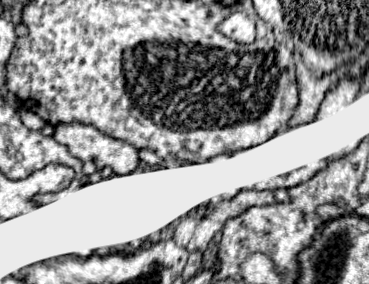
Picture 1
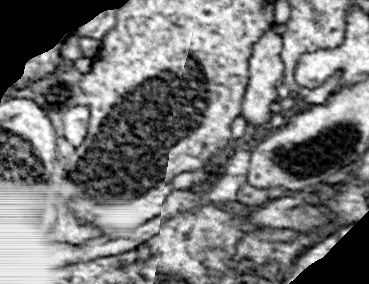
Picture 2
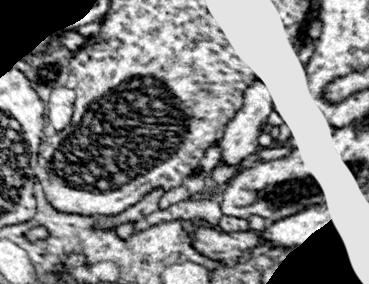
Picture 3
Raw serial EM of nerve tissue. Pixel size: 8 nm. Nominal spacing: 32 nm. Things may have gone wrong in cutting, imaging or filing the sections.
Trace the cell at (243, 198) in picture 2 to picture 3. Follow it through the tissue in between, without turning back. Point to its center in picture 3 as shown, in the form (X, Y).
(228, 224)

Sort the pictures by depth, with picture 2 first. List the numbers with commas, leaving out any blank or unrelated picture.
2, 1, 3

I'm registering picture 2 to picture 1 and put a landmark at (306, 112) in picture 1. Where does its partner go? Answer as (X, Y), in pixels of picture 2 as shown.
(80, 237)

